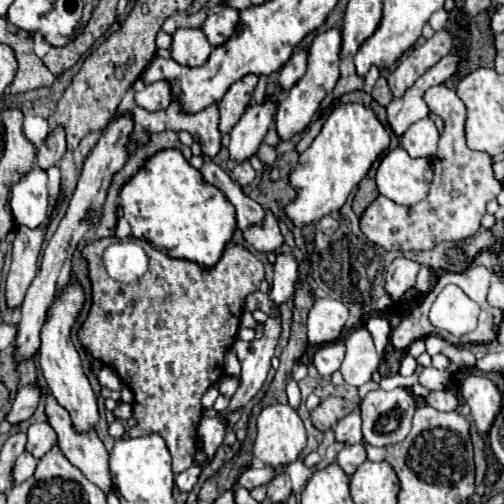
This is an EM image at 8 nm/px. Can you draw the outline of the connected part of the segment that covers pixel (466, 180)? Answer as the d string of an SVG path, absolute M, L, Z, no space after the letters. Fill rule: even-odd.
M444 84L426 90L424 100L430 112L444 120L444 134L438 142L438 154L434 160L434 182L426 200L406 208L392 200L378 196L362 216L362 232L366 238L384 250L408 252L428 250L444 240L464 240L480 228L480 220L486 212L486 204L498 196L502 184L492 174L492 160L484 152L472 152L464 140L466 106L454 90Z

